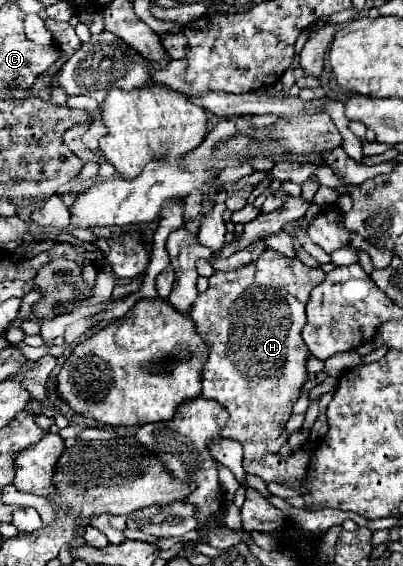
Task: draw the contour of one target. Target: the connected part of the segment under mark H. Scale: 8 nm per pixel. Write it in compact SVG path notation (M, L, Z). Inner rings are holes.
M265 248L263 254L237 270L215 272L209 278L209 290L199 294L193 308L191 320L199 336L205 340L209 358L203 364L203 398L217 400L229 412L229 422L221 436L243 444L243 468L247 474L255 474L265 482L277 482L293 488L301 480L309 466L309 456L279 456L285 448L285 422L291 418L291 408L301 396L301 386L307 380L307 356L309 350L303 344L301 330L307 322L305 304L309 292L323 280L325 272L321 268L309 268L299 258L289 258L273 248Z

